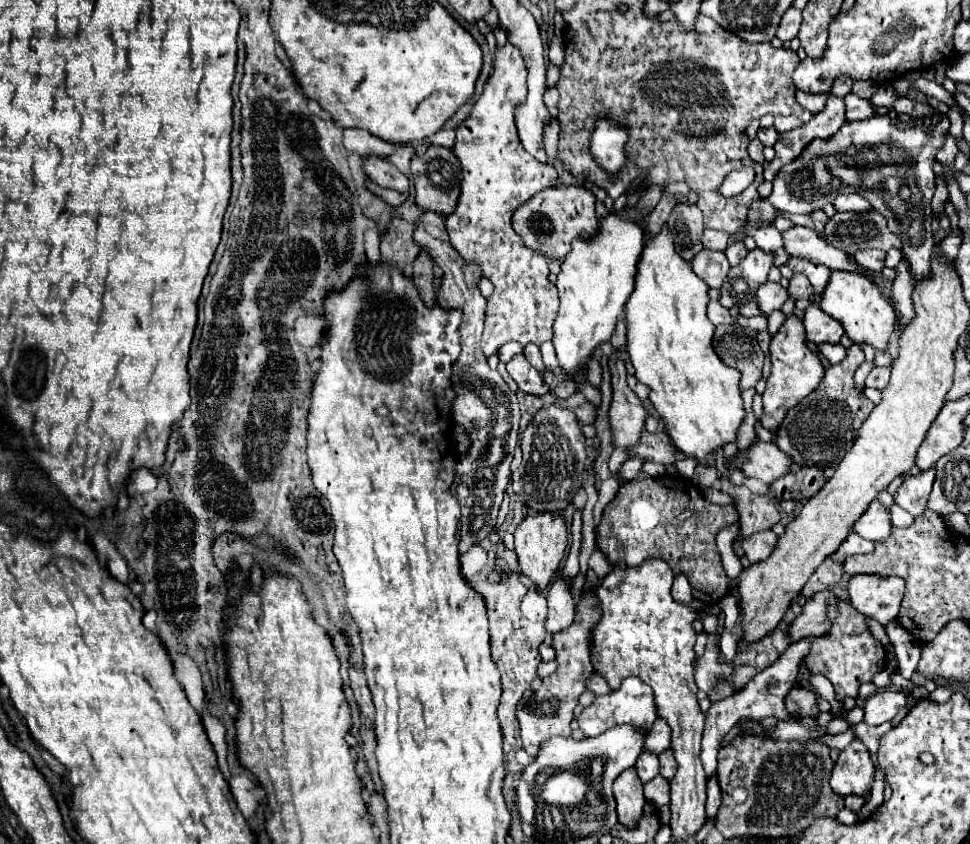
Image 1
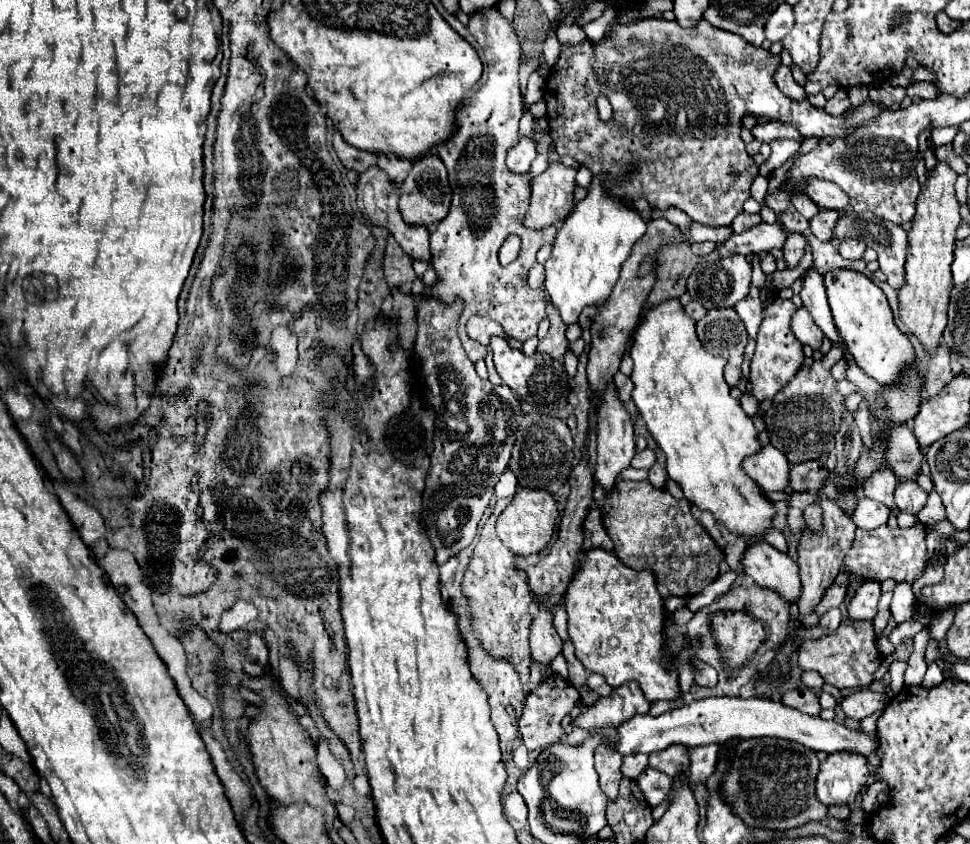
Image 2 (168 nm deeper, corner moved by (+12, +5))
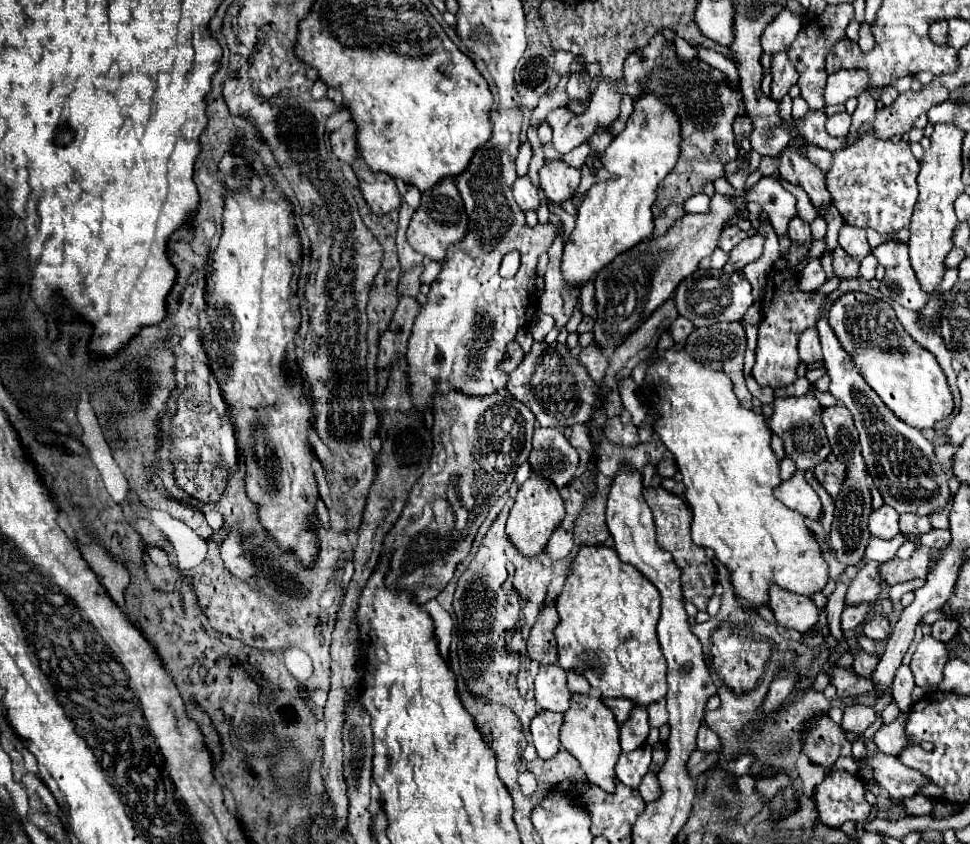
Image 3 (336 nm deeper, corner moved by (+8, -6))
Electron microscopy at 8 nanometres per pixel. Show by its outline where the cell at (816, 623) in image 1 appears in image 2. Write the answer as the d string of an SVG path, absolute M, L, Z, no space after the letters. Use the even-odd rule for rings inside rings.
M843 572L837 574L835 582L825 590L821 602L815 606L815 614L817 614L817 616L823 616L827 610L831 610L831 606L837 608L837 606L843 602L843 598L845 598L847 586L849 586L849 576L843 574Z

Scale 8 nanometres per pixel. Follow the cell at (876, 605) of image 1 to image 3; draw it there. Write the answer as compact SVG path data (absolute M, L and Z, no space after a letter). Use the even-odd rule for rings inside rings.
M873 615L869 623L863 625L863 633L873 641L887 641L891 633L891 623L883 615Z

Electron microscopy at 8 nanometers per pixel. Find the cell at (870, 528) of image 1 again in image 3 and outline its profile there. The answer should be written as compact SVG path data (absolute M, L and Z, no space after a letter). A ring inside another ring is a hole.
M883 505L881 509L871 513L869 531L881 539L893 539L895 535L899 535L899 513L893 507Z

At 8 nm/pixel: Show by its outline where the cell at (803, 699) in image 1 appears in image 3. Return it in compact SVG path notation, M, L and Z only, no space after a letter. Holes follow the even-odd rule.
M827 715L817 719L817 727L813 727L813 733L809 731L803 741L803 753L815 765L821 765L825 769L833 769L839 757L851 757L851 743L847 741L845 731Z

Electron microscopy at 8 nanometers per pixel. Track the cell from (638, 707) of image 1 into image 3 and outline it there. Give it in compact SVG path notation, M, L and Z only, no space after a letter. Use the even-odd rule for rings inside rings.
M637 707L633 715L629 717L629 723L621 727L621 751L629 753L641 747L647 741L649 735L649 721L647 721L647 711L643 707Z

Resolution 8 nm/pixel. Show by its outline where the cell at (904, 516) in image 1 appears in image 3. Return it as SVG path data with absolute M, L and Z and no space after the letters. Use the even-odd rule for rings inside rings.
M931 529L929 533L921 535L919 541L921 541L921 545L925 545L929 549L941 549L951 543L951 533L943 531L943 529Z

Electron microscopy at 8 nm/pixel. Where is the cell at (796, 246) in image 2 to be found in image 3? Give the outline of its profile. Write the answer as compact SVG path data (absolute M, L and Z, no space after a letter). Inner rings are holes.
M799 215L797 217L793 217L791 219L791 223L789 223L789 237L791 237L791 241L795 243L805 243L805 241L809 241L811 239L811 231L809 231L809 223L805 223Z

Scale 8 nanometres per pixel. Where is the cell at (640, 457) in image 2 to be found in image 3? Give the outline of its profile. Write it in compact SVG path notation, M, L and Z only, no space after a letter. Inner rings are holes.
M667 457L667 459L663 459L663 461L659 463L657 471L659 471L661 477L675 477L675 475L677 475L677 463Z

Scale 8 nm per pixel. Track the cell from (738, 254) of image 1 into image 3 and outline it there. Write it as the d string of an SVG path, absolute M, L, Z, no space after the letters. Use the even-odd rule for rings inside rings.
M753 235L753 237L747 237L745 241L741 241L731 253L729 253L729 261L727 265L723 267L725 273L733 273L733 271L739 271L743 269L747 263L759 259L761 251L763 251L763 235Z

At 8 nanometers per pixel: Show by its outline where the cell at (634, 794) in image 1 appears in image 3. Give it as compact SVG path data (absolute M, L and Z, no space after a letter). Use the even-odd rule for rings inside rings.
M573 693L571 707L565 713L565 721L561 727L561 745L581 763L583 773L597 783L605 791L613 791L615 787L615 763L621 755L619 747L619 727L615 715L605 707L605 703L591 695Z

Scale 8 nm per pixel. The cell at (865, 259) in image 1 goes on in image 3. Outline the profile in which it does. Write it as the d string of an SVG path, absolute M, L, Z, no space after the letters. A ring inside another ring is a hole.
M847 223L839 231L839 245L855 261L861 261L871 251L871 247L867 243L867 237L865 237L865 229L859 229L859 227L853 227L853 225L847 225Z

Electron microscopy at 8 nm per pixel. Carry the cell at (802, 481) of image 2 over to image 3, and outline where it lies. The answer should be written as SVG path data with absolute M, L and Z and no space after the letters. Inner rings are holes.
M825 461L815 467L817 481L827 489L829 495L837 495L841 491L841 485L847 477L847 465L841 461Z

